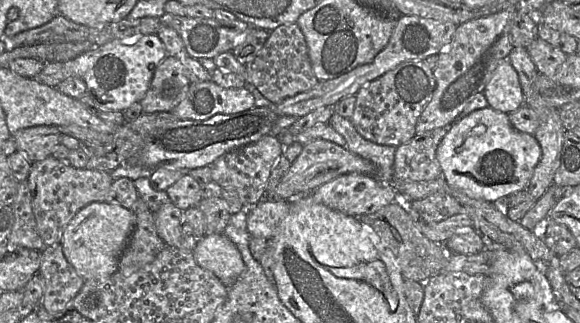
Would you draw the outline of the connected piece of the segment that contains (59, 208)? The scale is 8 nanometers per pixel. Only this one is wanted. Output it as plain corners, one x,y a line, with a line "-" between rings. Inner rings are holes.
52,155
32,163
28,175
37,229
46,247
61,243
63,232
77,212
92,202
106,202
113,178
109,172
78,169

